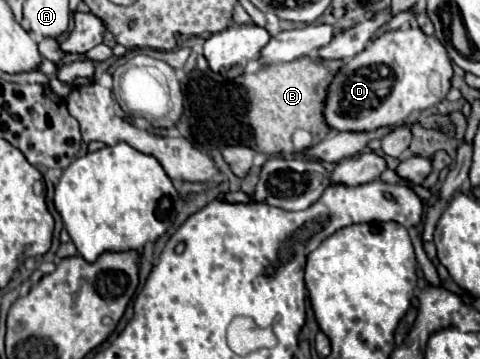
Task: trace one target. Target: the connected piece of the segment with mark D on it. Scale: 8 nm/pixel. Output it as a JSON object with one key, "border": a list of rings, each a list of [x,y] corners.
{"border":[[[418,26],[386,32],[336,72],[324,100],[324,120],[334,132],[374,132],[382,126],[396,126],[410,114],[442,102],[450,90],[450,78],[448,52],[434,36],[426,36]]]}

